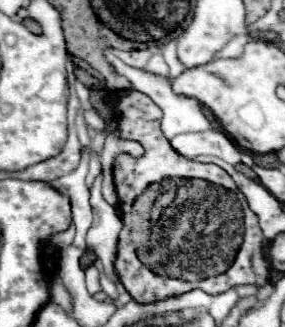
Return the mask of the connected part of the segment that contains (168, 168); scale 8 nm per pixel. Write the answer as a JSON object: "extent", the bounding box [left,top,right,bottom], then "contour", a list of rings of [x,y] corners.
{"extent":[113,91,237,213],"contour":[[[125,91],[115,95],[115,115],[119,119],[119,137],[121,139],[129,139],[129,141],[137,141],[143,145],[145,153],[141,157],[131,157],[127,153],[119,155],[115,159],[113,165],[113,179],[115,179],[115,189],[117,189],[117,197],[119,197],[119,207],[123,213],[129,213],[135,199],[145,191],[147,185],[151,183],[159,183],[163,179],[169,177],[183,177],[183,179],[203,179],[209,183],[215,183],[219,187],[225,187],[229,191],[237,191],[233,179],[217,165],[207,165],[207,163],[197,163],[197,161],[189,161],[185,157],[181,157],[165,139],[165,135],[159,129],[159,107],[145,97],[139,91]]]}

